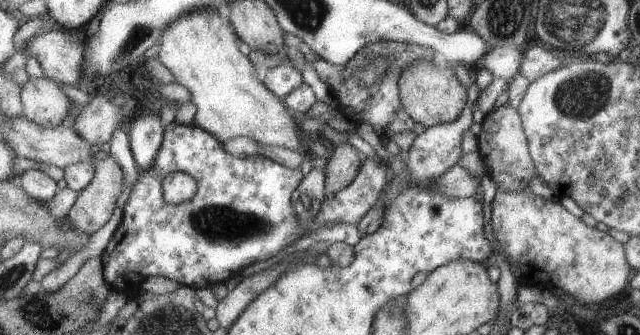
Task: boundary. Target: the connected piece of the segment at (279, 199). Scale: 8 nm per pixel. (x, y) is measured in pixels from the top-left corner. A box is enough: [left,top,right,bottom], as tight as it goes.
[102,119,388,294]

